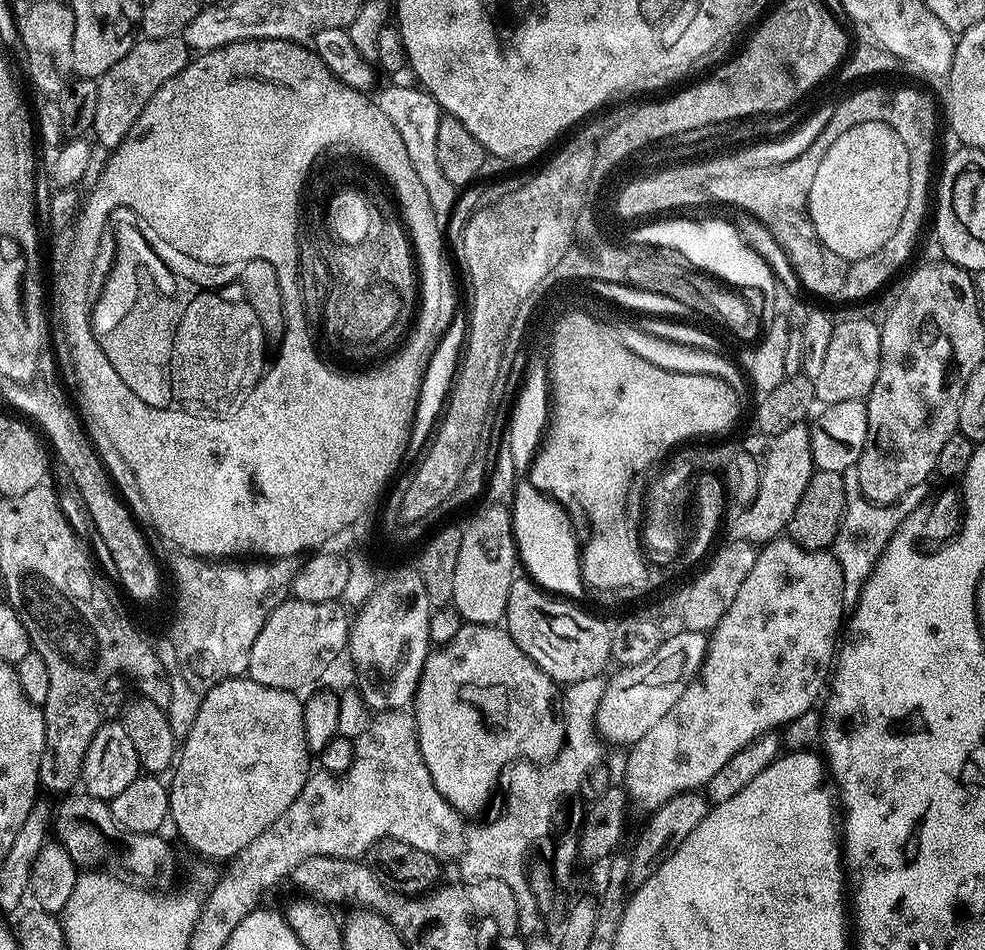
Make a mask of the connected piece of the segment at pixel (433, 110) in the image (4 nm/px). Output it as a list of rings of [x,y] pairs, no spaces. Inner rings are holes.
[[[392,84],[381,90],[378,103],[382,114],[386,114],[390,122],[394,122],[394,130],[398,130],[406,151],[410,153],[414,171],[418,173],[426,195],[430,198],[430,206],[434,206],[434,218],[438,226],[442,230],[447,229],[448,215],[456,204],[458,189],[442,175],[442,166],[438,163],[438,126],[442,115],[439,102],[419,86],[411,88],[408,84]]]

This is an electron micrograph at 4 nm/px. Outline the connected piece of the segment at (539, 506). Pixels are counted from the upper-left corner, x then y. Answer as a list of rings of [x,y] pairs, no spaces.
[[[522,480],[516,485],[515,500],[512,503],[512,526],[517,557],[523,569],[525,566],[527,570],[525,573],[546,592],[570,600],[579,600],[578,598],[586,593],[586,585],[580,568],[579,541],[568,512],[551,497],[540,492],[532,483]]]

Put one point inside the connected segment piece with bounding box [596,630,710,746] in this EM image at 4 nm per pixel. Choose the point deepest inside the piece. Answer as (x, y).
(635, 699)

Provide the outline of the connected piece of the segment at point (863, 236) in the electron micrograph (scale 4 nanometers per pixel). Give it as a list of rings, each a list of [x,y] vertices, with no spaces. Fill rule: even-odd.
[[[862,122],[846,130],[846,134],[826,150],[826,158],[822,158],[822,166],[818,166],[818,175],[814,177],[814,186],[810,186],[808,213],[821,242],[834,250],[841,261],[851,262],[866,258],[866,254],[874,254],[874,250],[898,230],[898,222],[902,222],[902,214],[906,214],[909,198],[910,154],[906,154],[902,138],[882,122]]]

